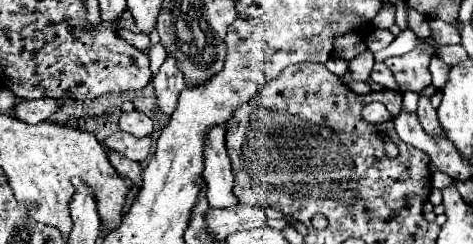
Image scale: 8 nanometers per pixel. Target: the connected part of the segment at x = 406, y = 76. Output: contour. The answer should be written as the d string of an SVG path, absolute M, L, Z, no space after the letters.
M413 49L407 55L401 57L389 57L385 59L385 65L395 75L395 81L401 91L423 91L427 85L431 85L431 73L429 73L429 61L431 53L423 49Z

